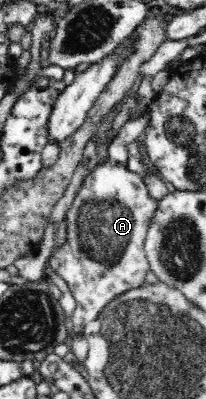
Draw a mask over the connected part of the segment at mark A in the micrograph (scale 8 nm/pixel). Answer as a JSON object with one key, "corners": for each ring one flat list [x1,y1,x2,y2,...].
{"corners":[[105,159,101,166,91,171,93,176,86,176,76,197,66,214,66,242,56,248,48,258,47,266,51,272,59,275,69,287,76,307,70,320,73,321,74,332,82,332,86,323,97,320,99,313,114,298,128,290,146,284,145,274,149,272,149,261,144,252,146,234,158,208,158,201,151,196,141,175,129,170,127,165,112,164]]}

